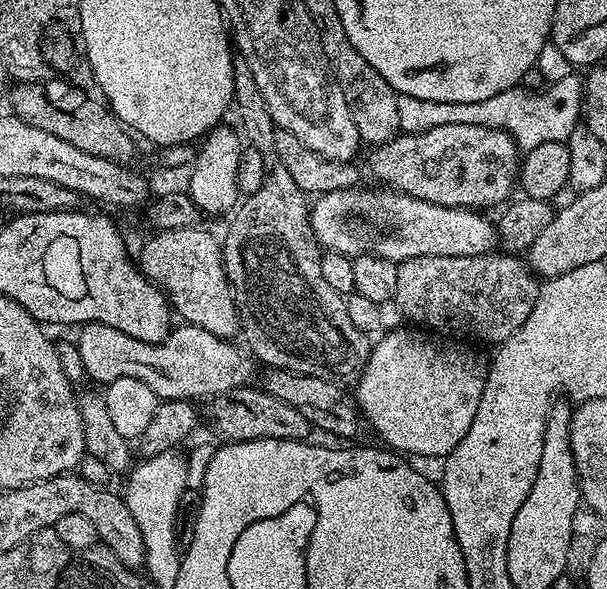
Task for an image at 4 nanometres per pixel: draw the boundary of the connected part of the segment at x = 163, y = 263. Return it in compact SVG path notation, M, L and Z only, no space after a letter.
M202 226L168 228L153 235L136 256L142 273L165 291L173 311L177 315L179 312L185 323L208 330L208 334L216 334L222 340L234 340L241 333L242 323L222 261L219 237L205 232Z

